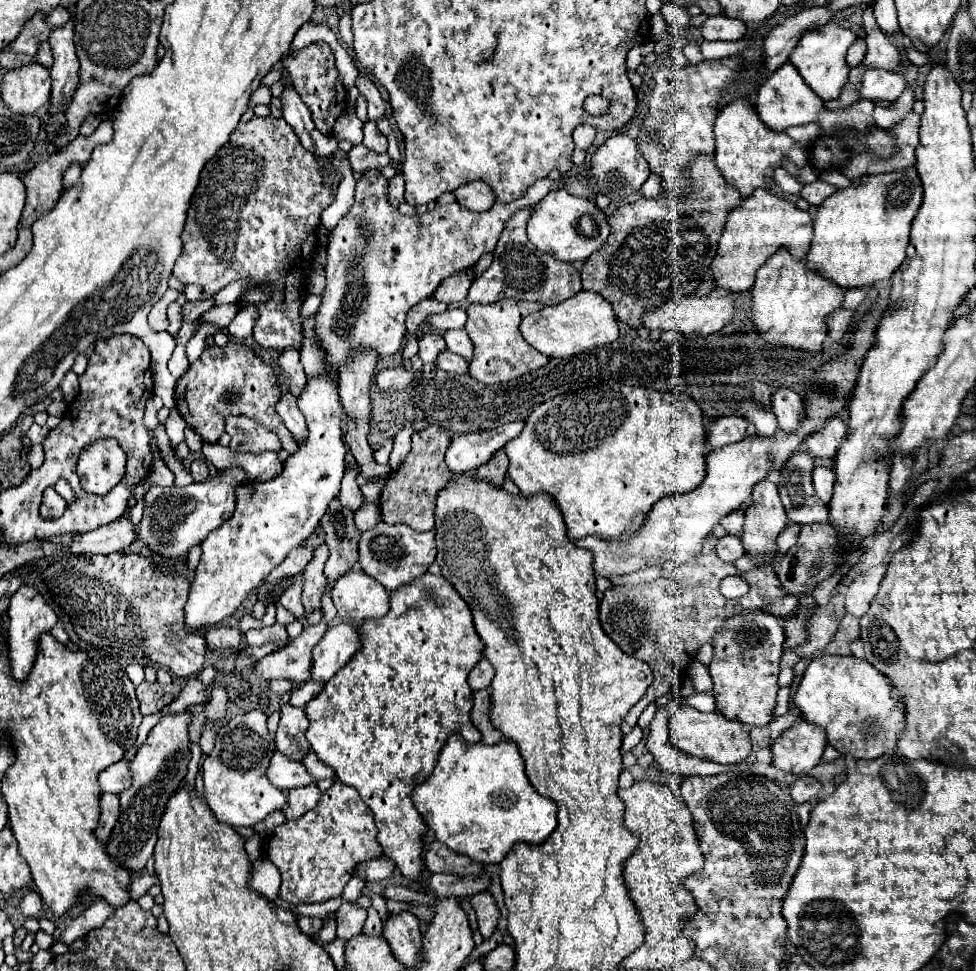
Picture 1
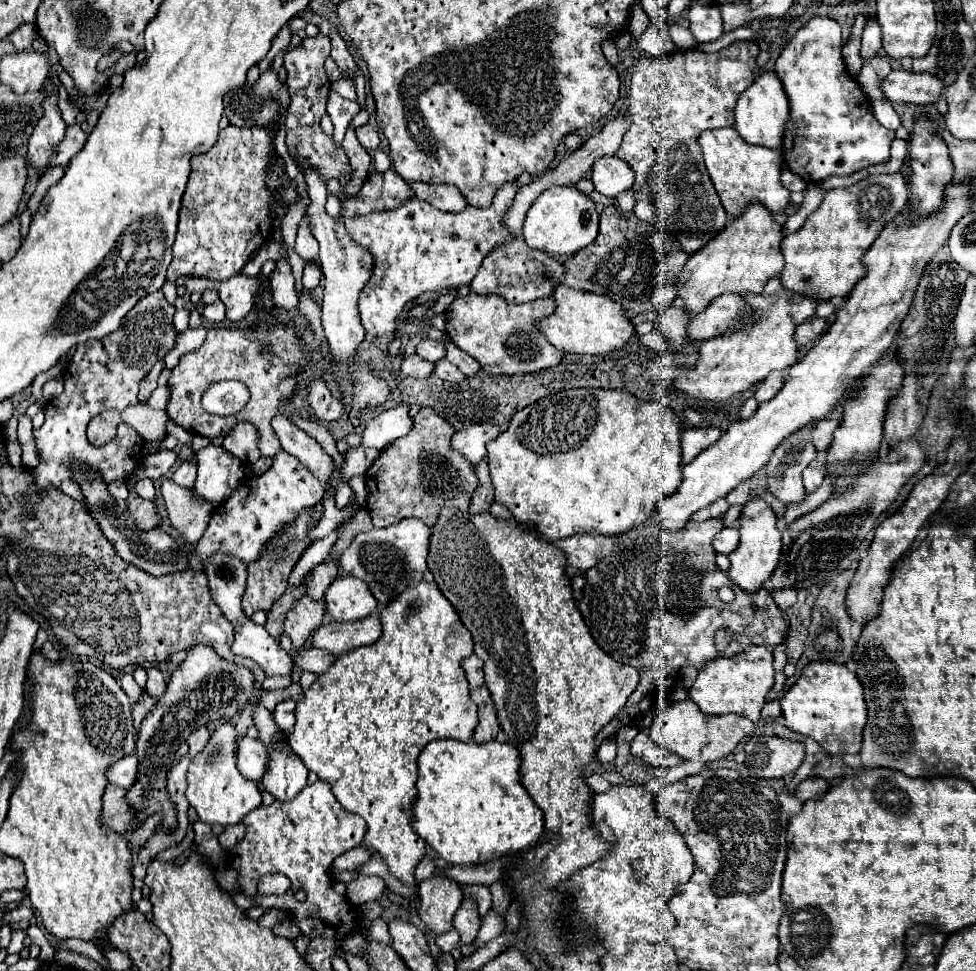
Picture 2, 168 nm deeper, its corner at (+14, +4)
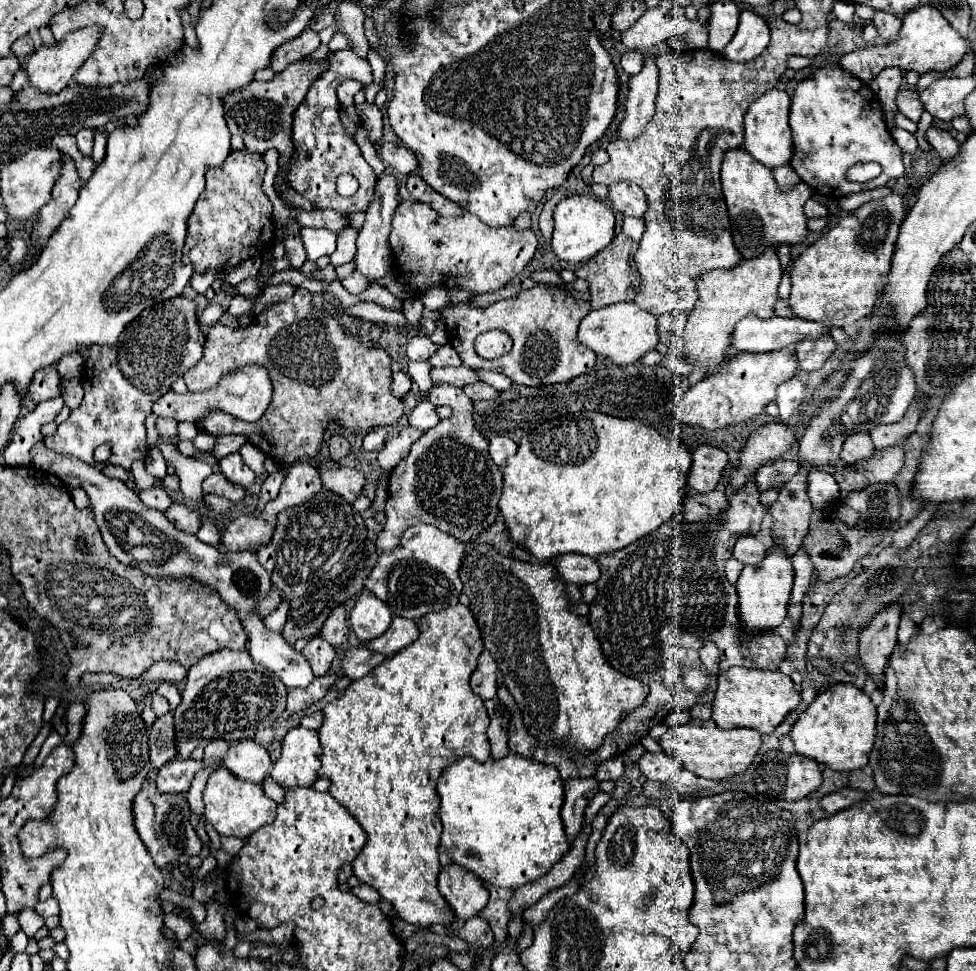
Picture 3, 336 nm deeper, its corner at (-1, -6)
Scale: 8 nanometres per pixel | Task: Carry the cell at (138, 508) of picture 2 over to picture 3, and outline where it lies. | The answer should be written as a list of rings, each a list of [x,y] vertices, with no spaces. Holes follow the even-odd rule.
[[[172,504],[164,516],[178,528],[178,530],[184,530],[188,534],[196,534],[198,528],[200,528],[200,518],[198,518],[198,512],[196,510],[190,510],[188,506],[182,506],[182,504]]]

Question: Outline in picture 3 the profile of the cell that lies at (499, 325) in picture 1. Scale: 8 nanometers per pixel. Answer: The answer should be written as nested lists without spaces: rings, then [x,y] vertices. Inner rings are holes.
[[[534,286],[530,290],[522,290],[514,298],[498,300],[488,308],[450,304],[442,310],[442,318],[448,328],[448,342],[456,348],[464,366],[502,372],[510,376],[514,384],[546,386],[556,382],[568,382],[594,368],[596,354],[576,342],[578,324],[590,310],[590,302],[576,302],[562,288],[548,290],[546,286]],[[488,330],[506,330],[514,344],[512,350],[496,360],[480,358],[474,350],[474,340]]]

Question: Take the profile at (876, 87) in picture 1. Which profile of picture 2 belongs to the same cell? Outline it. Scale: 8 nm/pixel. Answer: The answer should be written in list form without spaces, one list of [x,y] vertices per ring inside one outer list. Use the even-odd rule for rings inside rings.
[[[895,70],[883,80],[881,84],[887,100],[891,102],[907,102],[907,104],[919,104],[927,106],[933,104],[945,84],[927,72],[907,72],[907,70]]]

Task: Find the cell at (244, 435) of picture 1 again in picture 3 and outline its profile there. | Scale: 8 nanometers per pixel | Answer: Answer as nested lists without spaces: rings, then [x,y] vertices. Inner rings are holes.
[[[246,442],[238,452],[240,452],[240,456],[244,458],[244,462],[246,462],[258,476],[266,474],[266,468],[264,468],[264,460],[266,460],[266,456],[264,456],[256,446],[252,446],[250,442]]]

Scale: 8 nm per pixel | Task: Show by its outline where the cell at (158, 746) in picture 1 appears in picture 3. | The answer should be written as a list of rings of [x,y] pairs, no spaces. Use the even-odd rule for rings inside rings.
[[[220,650],[206,654],[202,660],[198,660],[190,670],[186,678],[186,686],[182,690],[182,702],[174,710],[174,744],[178,750],[180,760],[188,760],[194,748],[206,748],[214,738],[224,738],[226,742],[240,742],[240,740],[254,740],[254,734],[258,730],[264,730],[272,726],[272,722],[284,712],[286,708],[286,686],[280,682],[276,674],[270,670],[264,670],[256,666],[248,654],[248,650],[236,652],[236,650]]]

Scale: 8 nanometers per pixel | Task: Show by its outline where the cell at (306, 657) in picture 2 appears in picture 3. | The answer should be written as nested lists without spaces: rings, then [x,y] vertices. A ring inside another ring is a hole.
[[[358,646],[358,648],[350,648],[342,654],[340,658],[340,672],[344,676],[348,676],[350,680],[358,680],[358,678],[364,678],[374,666],[378,666],[386,656],[384,654],[376,654],[376,652],[370,652],[368,648],[364,646]]]

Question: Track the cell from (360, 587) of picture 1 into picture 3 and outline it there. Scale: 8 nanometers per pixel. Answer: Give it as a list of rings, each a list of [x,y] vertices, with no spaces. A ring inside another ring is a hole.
[[[360,594],[356,598],[356,604],[350,612],[350,624],[354,634],[362,640],[368,642],[388,630],[392,622],[392,612],[384,602],[374,598],[374,594]]]

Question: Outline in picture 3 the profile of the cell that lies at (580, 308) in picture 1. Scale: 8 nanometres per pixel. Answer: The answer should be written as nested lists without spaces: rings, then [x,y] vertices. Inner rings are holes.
[[[618,302],[600,310],[590,310],[580,322],[578,342],[590,348],[598,358],[606,358],[616,366],[628,366],[656,348],[656,316],[638,308],[634,302]]]

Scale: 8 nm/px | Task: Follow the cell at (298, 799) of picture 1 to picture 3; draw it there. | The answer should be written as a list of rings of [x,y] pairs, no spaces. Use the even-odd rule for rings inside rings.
[[[302,726],[290,728],[282,740],[282,752],[270,776],[274,782],[290,788],[310,788],[318,780],[320,740],[316,730]]]

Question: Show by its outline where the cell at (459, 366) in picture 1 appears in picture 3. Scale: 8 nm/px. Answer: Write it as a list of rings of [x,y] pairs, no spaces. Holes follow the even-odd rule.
[[[476,382],[472,386],[464,386],[464,392],[470,400],[488,400],[488,398],[496,398],[500,392],[494,390],[492,386],[484,384],[484,382]]]

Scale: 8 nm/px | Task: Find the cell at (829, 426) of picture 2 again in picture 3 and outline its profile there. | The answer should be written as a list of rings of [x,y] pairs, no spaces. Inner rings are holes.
[[[858,432],[858,434],[850,434],[846,438],[842,452],[840,452],[840,458],[846,464],[854,464],[854,462],[870,458],[874,452],[876,452],[876,448],[874,448],[870,436],[866,432]]]

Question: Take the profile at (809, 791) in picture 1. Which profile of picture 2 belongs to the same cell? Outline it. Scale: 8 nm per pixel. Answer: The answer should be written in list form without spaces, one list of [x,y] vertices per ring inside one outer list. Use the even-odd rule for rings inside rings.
[[[807,778],[807,780],[803,780],[803,782],[797,786],[795,796],[797,796],[801,802],[807,802],[807,800],[811,800],[811,798],[821,798],[827,790],[829,790],[827,780],[823,780],[823,778]]]

